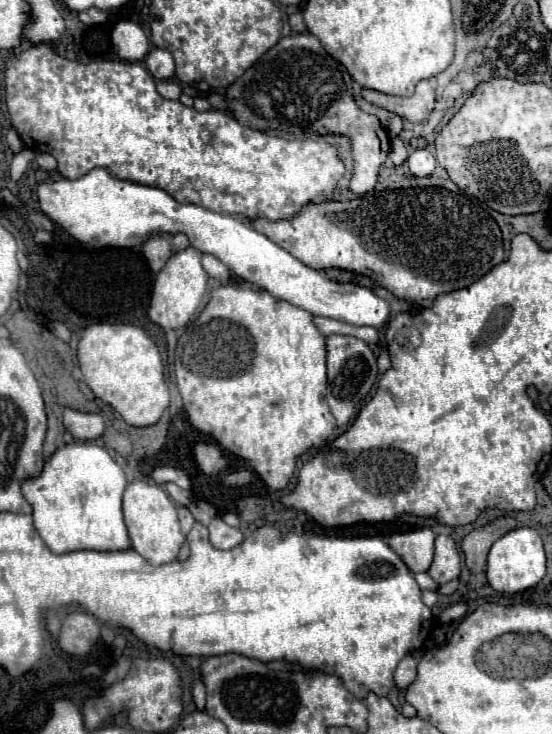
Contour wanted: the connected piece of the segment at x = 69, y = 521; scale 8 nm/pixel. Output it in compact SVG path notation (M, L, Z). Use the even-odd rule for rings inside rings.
M71 442L57 448L35 478L21 486L25 500L33 506L33 524L47 548L55 554L73 550L125 550L129 534L121 512L121 494L127 486L121 466L103 446L93 442Z

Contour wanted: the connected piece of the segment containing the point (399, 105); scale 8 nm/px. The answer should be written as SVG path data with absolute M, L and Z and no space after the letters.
M421 80L417 84L417 90L413 96L391 96L391 94L383 94L383 92L369 90L369 88L363 88L361 94L367 102L387 108L387 110L403 116L409 122L425 120L431 114L433 104L435 104L435 88L431 86L429 80Z

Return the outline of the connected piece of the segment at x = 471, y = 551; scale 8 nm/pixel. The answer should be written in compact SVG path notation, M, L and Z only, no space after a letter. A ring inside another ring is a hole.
M499 518L493 520L491 524L485 524L485 526L479 526L475 528L473 532L469 532L463 542L461 542L461 548L465 552L465 560L467 560L467 566L473 574L481 572L485 568L485 562L487 562L487 552L491 548L491 544L507 534L511 528L499 528Z

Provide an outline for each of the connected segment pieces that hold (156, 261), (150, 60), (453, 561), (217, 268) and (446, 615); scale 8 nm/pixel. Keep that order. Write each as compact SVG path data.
M153 236L143 244L143 256L145 256L151 272L159 272L171 256L171 246L165 238Z
M153 48L147 54L145 64L147 64L147 70L151 72L151 76L157 80L171 80L175 74L175 60L173 60L171 52L167 52L165 48Z
M445 534L437 536L435 538L435 558L429 568L431 578L443 586L451 582L453 578L457 578L459 572L461 572L461 556L459 556L455 540Z
M205 254L205 256L203 256L203 268L205 268L205 272L207 272L211 278L215 278L215 280L219 280L219 282L223 282L223 284L229 282L229 276L231 276L229 268L227 268L223 262L219 262L215 256Z
M455 604L449 606L443 614L441 614L441 622L451 622L451 620L461 620L467 614L467 604Z

